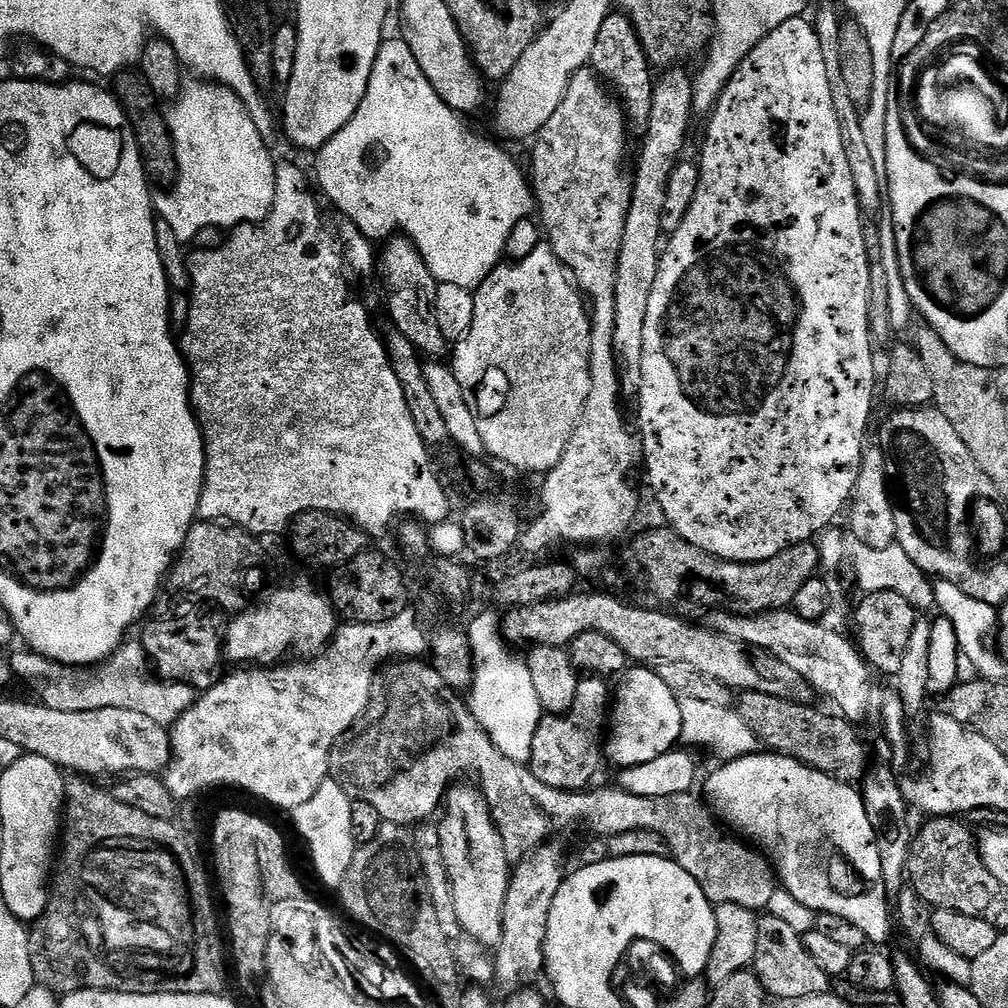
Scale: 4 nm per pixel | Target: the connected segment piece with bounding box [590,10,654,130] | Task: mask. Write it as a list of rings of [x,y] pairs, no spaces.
[[[613,10],[606,22],[602,22],[602,30],[598,30],[598,38],[594,38],[590,67],[605,85],[610,86],[623,104],[629,125],[633,129],[647,129],[654,87],[654,68],[649,64],[642,42],[634,30],[634,22],[630,22],[630,18],[623,11]]]

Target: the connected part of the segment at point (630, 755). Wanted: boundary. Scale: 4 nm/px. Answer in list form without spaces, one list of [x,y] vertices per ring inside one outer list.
[[[648,666],[629,667],[619,679],[620,686],[614,692],[614,701],[608,724],[608,733],[604,743],[604,756],[617,769],[641,765],[671,751],[680,740],[682,714],[679,697],[675,696],[662,678],[657,676],[655,669]]]

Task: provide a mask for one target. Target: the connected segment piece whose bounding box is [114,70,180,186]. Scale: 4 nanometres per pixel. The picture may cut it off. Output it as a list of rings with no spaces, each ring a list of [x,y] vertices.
[[[125,70],[115,77],[114,95],[128,115],[130,126],[136,135],[136,141],[140,147],[140,156],[144,160],[144,170],[148,173],[148,179],[153,185],[175,185],[176,178],[180,174],[176,147],[172,141],[172,134],[168,130],[168,122],[165,113],[160,113],[162,101],[154,94],[150,82],[139,71]]]

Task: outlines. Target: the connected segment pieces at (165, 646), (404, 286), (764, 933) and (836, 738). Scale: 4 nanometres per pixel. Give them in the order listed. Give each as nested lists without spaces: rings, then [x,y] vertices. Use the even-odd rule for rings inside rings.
[[[216,606],[196,607],[200,608],[192,608],[181,616],[170,617],[169,620],[149,619],[143,625],[145,628],[142,643],[161,680],[174,680],[178,684],[188,684],[197,690],[207,690],[219,683],[226,672],[226,616]]]
[[[397,234],[383,245],[384,253],[381,251],[378,256],[378,272],[384,275],[384,296],[388,299],[388,312],[392,315],[391,327],[395,331],[406,334],[410,342],[425,357],[444,358],[449,355],[450,341],[444,337],[438,326],[436,317],[436,279],[430,274],[430,266],[422,258],[422,254],[416,248],[416,243],[403,234]]]
[[[769,914],[758,919],[758,950],[754,971],[773,1001],[786,998],[803,998],[806,994],[822,994],[829,991],[830,978],[810,954],[806,954],[804,937],[789,924]]]
[[[741,692],[738,696],[740,717],[754,730],[761,745],[769,753],[789,756],[843,784],[864,779],[870,759],[864,753],[857,725],[839,714],[823,712],[812,704],[799,704],[786,698],[774,698],[761,692]]]

